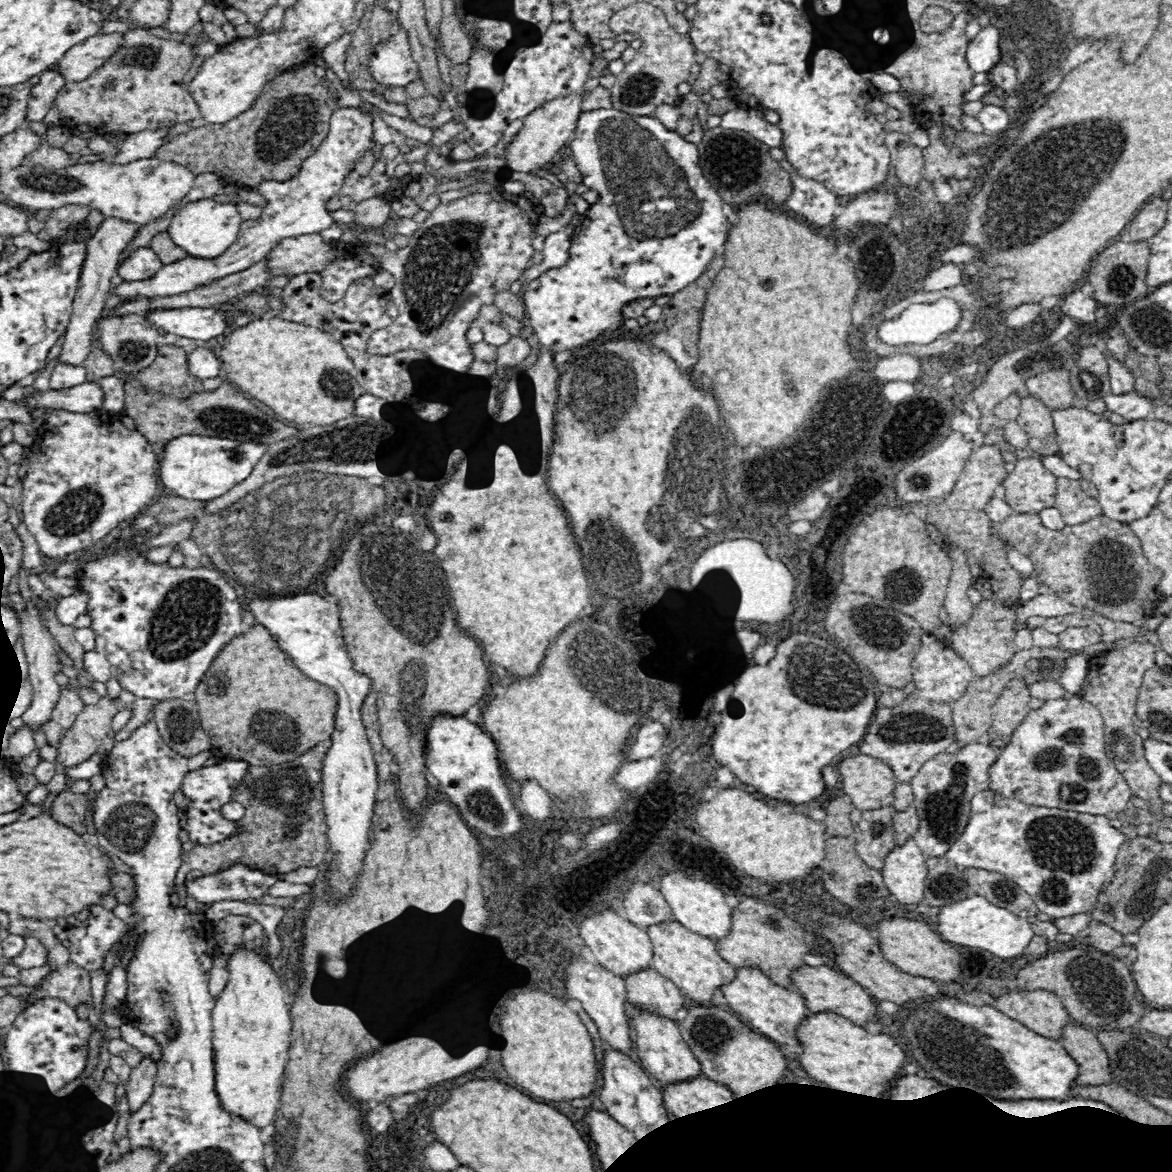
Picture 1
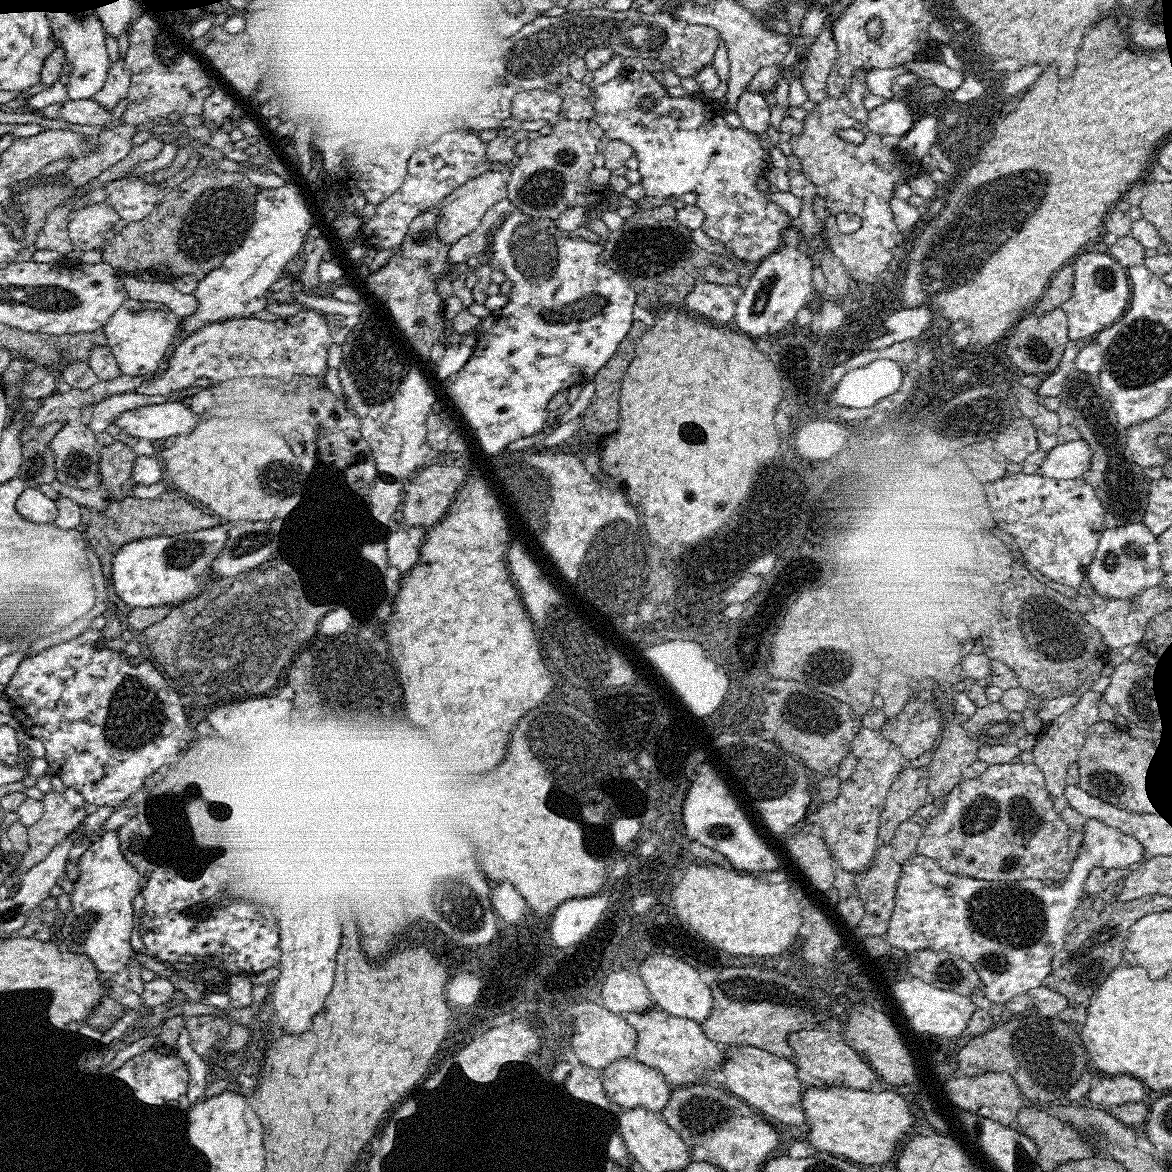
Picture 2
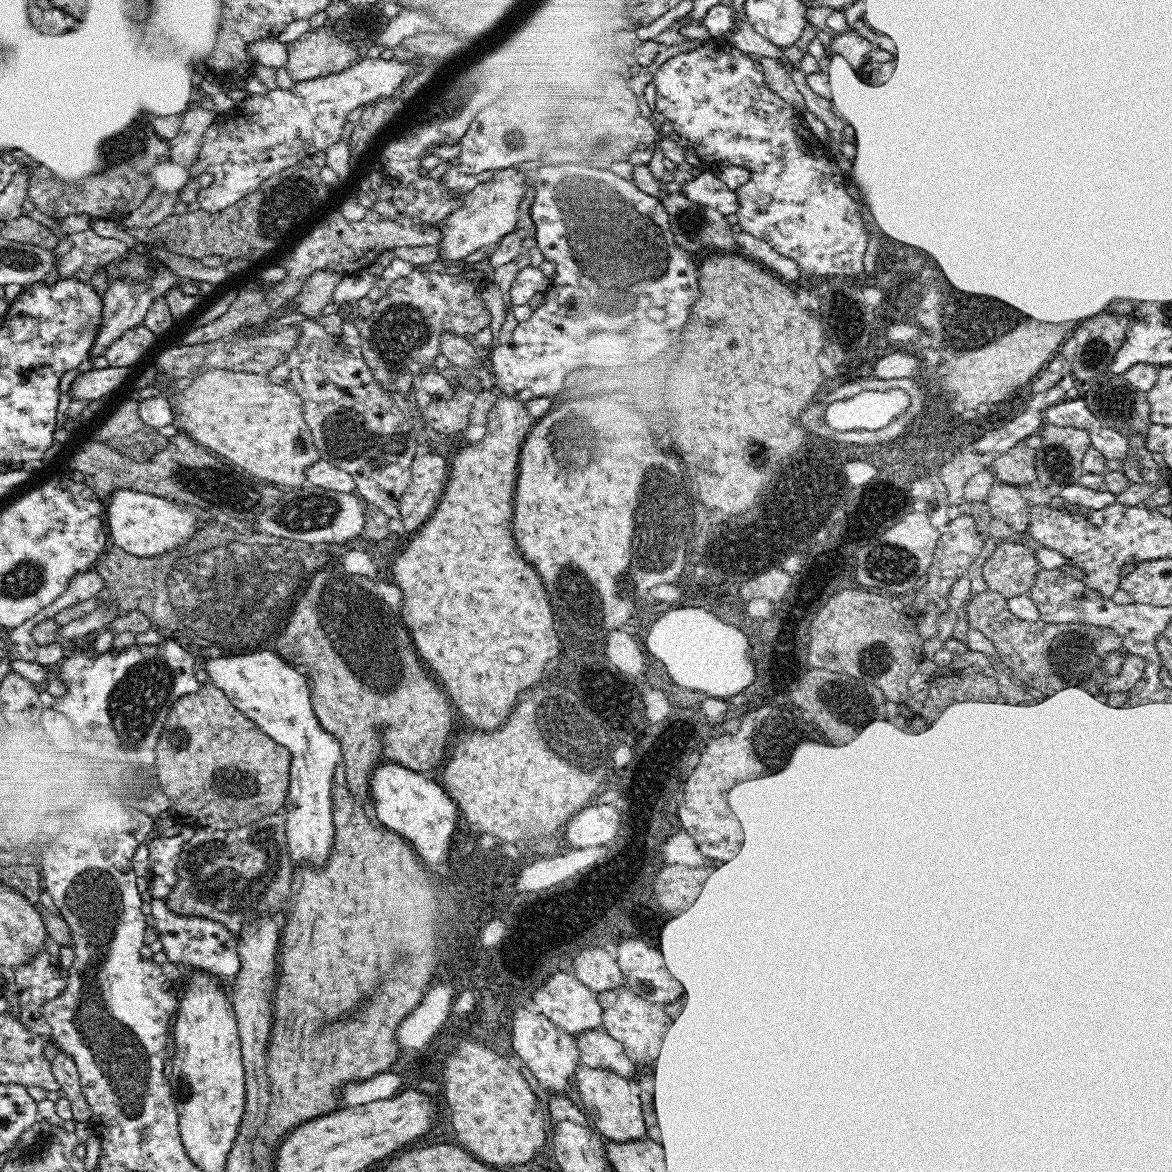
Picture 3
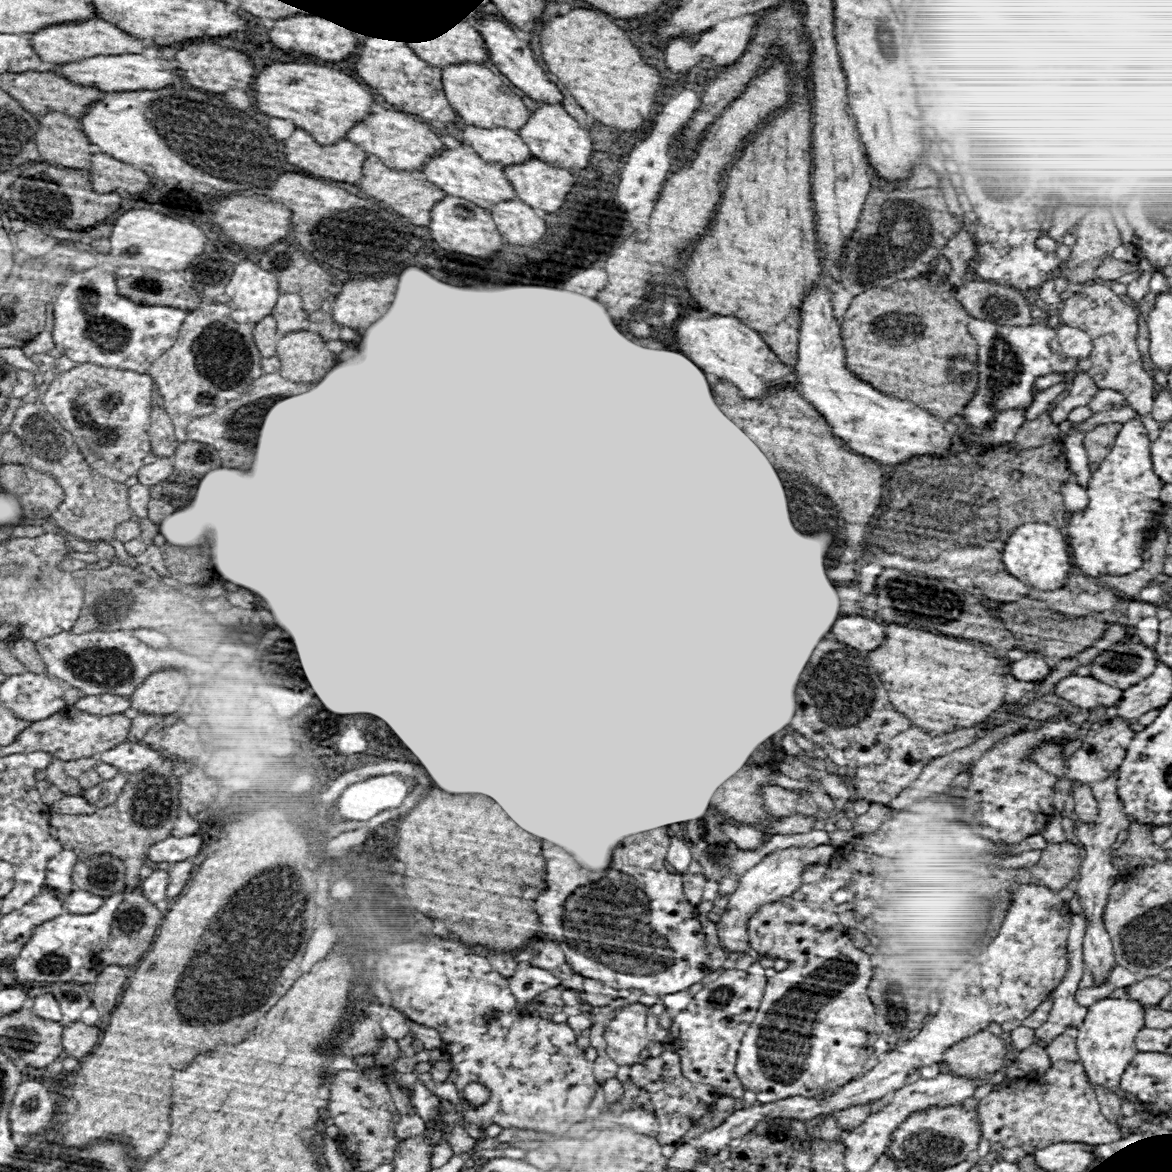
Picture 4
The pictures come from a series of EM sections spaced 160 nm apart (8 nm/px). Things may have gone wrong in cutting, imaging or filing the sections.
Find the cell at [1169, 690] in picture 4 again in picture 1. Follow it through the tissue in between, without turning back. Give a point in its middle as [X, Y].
[298, 207]

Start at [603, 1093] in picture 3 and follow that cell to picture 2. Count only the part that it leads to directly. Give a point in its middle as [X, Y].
[664, 1153]

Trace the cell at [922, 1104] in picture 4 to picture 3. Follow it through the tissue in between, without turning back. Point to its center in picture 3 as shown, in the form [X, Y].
[410, 22]

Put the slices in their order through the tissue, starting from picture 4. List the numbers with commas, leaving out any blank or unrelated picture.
4, 3, 1, 2

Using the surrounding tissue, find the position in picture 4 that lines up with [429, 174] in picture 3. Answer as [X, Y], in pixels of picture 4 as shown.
[796, 948]

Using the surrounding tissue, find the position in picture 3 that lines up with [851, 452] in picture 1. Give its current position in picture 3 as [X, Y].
[825, 532]

